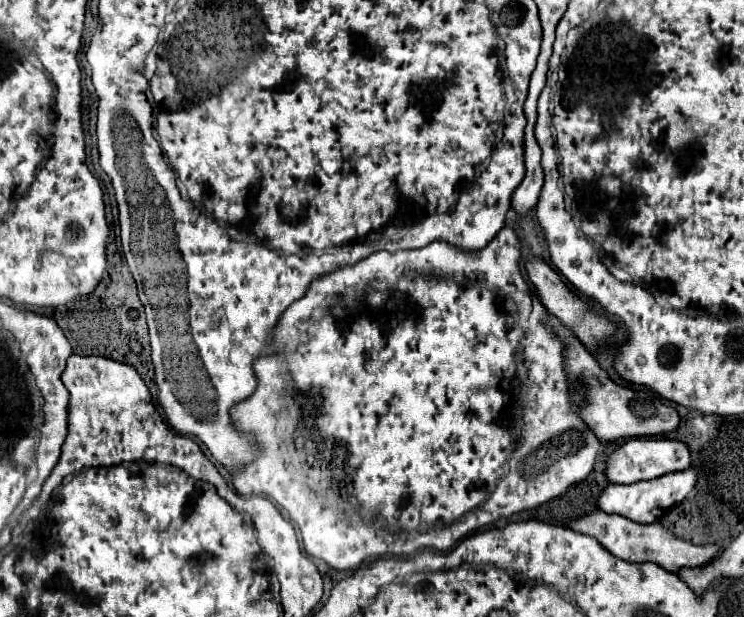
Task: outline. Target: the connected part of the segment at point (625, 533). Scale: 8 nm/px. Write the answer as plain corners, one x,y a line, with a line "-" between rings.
595,511
593,515
585,515
577,521
571,521
571,529
595,537
611,555
615,555
623,561
629,561
629,563
651,561
671,573
679,573
683,567
697,567
697,565
703,567
703,565
707,565
707,561
711,563
711,559
717,557
717,553
721,551
717,545
693,545
693,543
681,541
681,539
673,537
659,523
641,525
641,523
633,523
631,519
625,519
621,515
609,515
603,511

